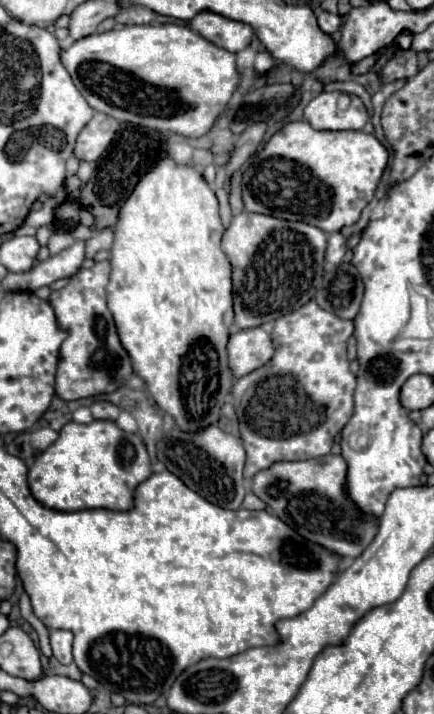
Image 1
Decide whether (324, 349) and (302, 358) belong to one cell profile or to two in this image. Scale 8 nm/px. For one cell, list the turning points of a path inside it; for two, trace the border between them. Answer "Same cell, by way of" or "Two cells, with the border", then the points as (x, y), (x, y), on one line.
Same cell, by way of (319, 347)

